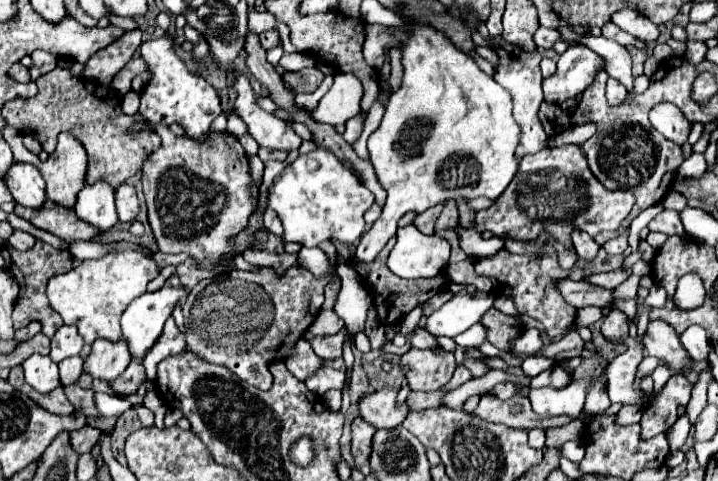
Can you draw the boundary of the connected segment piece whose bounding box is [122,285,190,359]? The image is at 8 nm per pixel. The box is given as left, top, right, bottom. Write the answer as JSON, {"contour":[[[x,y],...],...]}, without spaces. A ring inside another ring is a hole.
{"contour":[[[166,285],[160,291],[144,293],[122,315],[122,333],[130,343],[132,357],[144,357],[160,337],[166,319],[174,307],[188,297],[188,289]]]}

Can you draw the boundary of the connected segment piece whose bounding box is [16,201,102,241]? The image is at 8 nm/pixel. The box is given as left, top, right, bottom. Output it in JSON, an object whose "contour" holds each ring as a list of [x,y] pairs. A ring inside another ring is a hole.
{"contour":[[[46,201],[42,211],[30,211],[28,207],[16,205],[16,215],[30,221],[34,227],[44,229],[64,241],[74,241],[74,239],[90,241],[102,233],[102,229],[92,227],[90,223],[78,219],[74,209],[66,209],[52,201]]]}

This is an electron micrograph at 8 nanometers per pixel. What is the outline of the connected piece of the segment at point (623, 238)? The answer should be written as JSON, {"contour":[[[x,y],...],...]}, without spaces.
{"contour":[[[628,231],[614,237],[614,239],[610,239],[610,241],[606,241],[602,247],[604,247],[604,251],[608,255],[622,255],[626,251],[626,247],[628,247]]]}

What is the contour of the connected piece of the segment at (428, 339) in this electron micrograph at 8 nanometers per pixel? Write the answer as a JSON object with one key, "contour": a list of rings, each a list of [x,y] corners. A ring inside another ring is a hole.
{"contour":[[[416,329],[414,333],[410,333],[410,335],[408,335],[408,341],[410,341],[414,347],[418,347],[418,349],[430,349],[430,347],[432,347],[434,351],[440,349],[438,341],[436,341],[432,335],[426,335],[424,329]]]}

